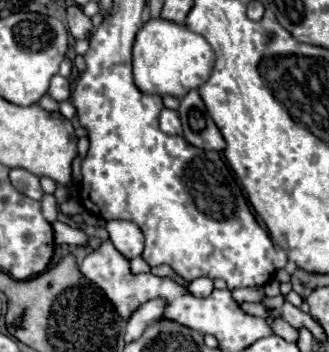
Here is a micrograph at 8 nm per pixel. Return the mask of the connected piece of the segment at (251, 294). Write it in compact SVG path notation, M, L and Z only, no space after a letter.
M252 286L252 288L244 288L240 290L240 296L236 296L238 304L242 302L260 302L264 296L264 288L262 286Z

